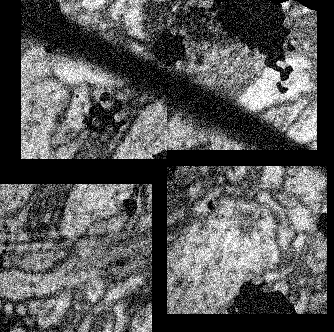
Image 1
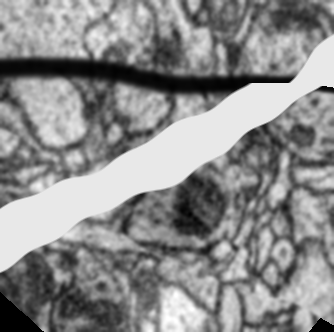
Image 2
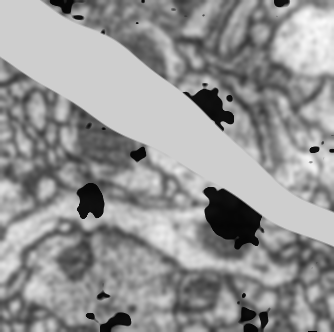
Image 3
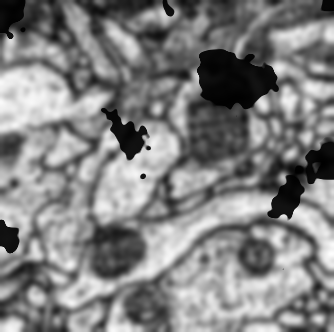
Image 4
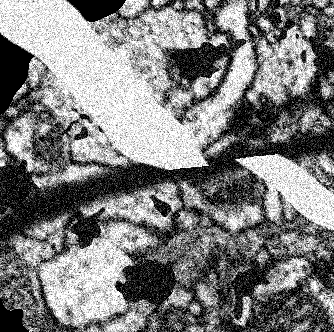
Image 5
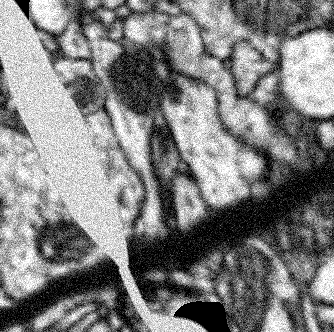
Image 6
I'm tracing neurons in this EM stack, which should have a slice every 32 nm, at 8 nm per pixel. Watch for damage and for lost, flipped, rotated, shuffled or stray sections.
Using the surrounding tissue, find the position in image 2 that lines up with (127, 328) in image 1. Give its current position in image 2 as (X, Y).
(249, 33)

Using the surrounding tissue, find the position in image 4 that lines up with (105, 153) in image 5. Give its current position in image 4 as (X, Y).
(191, 267)

